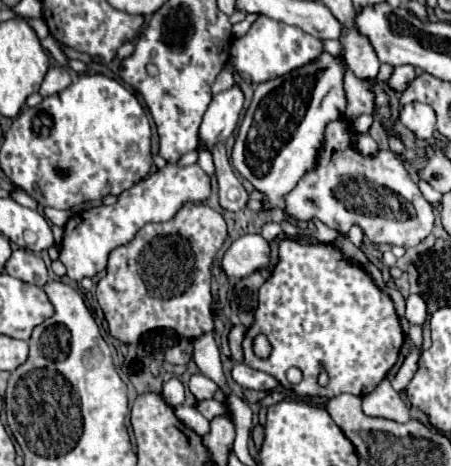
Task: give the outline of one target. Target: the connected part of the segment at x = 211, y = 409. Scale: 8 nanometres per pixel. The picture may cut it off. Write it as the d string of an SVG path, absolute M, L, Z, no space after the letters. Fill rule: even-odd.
M211 398L211 400L197 400L197 402L195 402L195 408L197 408L207 420L213 420L215 414L223 414L223 412L225 412L223 404L221 404L219 400L215 400L215 398Z

